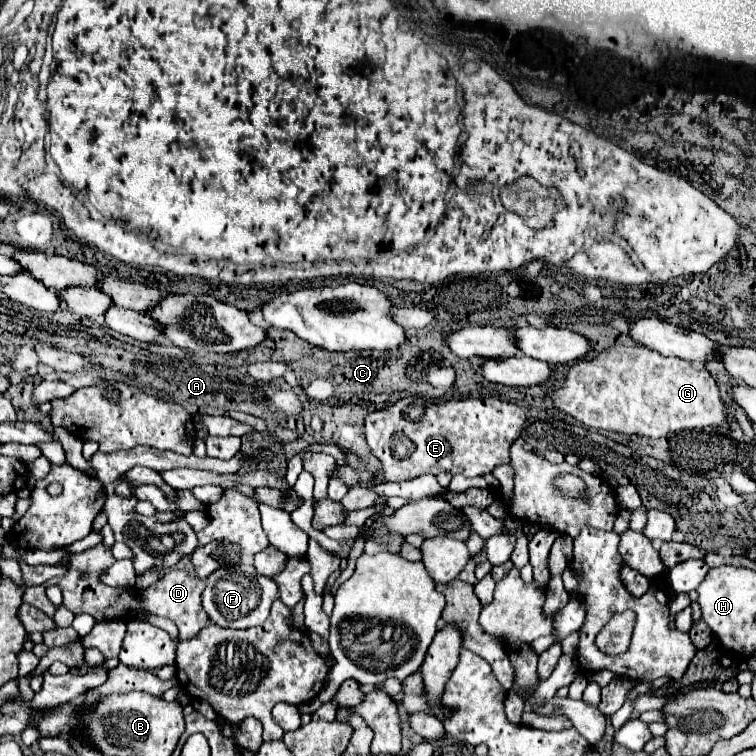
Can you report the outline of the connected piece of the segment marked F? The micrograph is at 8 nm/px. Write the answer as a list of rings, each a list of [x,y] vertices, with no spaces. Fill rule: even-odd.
[[[237,564],[231,568],[219,568],[207,576],[207,588],[203,590],[203,608],[209,618],[221,628],[251,628],[265,622],[269,608],[277,598],[277,584],[255,570],[253,564]]]

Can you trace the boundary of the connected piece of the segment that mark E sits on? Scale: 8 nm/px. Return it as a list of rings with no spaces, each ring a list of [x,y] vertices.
[[[417,396],[403,398],[389,408],[367,414],[365,418],[365,438],[375,458],[383,466],[383,472],[371,480],[373,484],[381,484],[381,482],[413,480],[421,474],[439,474],[439,472],[463,474],[467,478],[487,474],[495,466],[509,462],[511,442],[519,438],[523,424],[525,424],[525,412],[519,406],[503,402],[499,398],[465,398],[465,400],[447,400],[447,402],[435,402]]]

